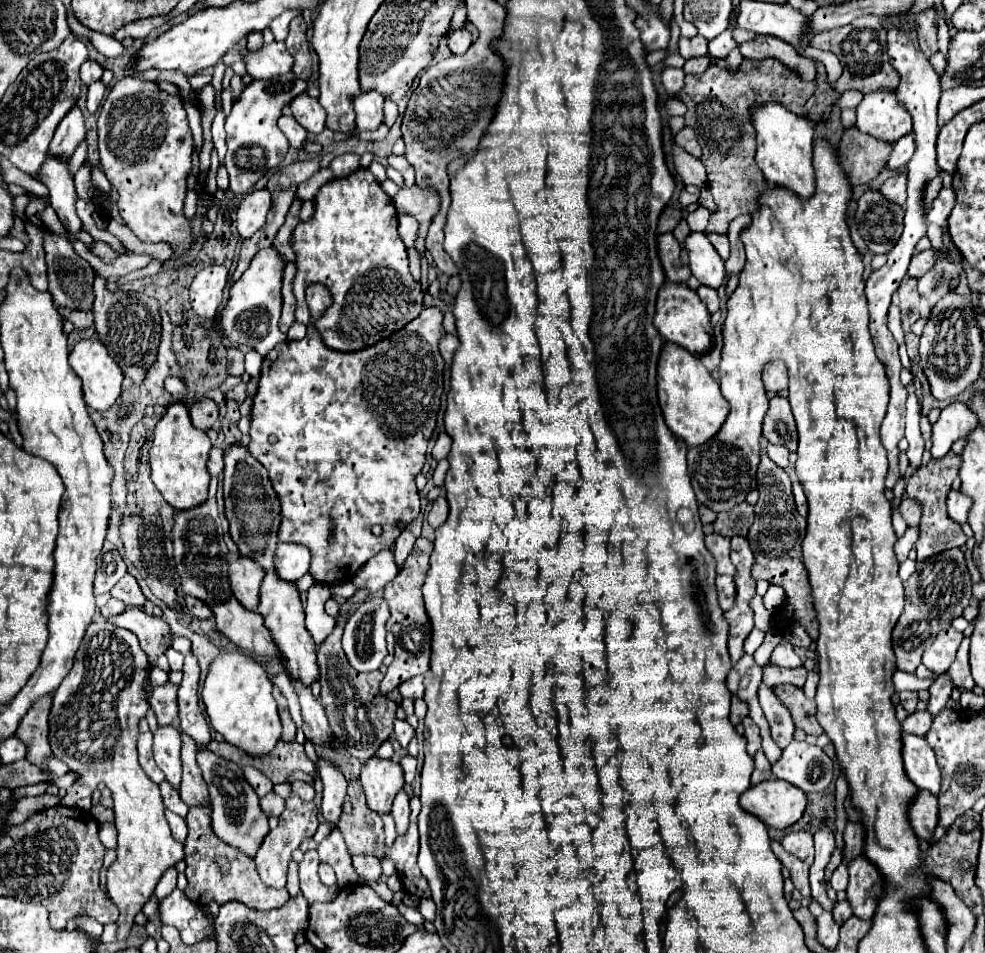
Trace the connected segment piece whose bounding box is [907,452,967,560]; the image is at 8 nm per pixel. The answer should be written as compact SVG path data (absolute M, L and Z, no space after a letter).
M955 452L945 454L939 460L931 460L927 466L919 466L907 480L907 496L915 498L923 504L923 518L921 518L921 536L917 540L917 560L925 560L933 554L945 552L949 548L959 548L965 544L967 536L963 534L961 526L957 522L953 522L945 510L945 502L947 502L947 494L951 490L951 482L953 478L959 474L961 468L961 458Z

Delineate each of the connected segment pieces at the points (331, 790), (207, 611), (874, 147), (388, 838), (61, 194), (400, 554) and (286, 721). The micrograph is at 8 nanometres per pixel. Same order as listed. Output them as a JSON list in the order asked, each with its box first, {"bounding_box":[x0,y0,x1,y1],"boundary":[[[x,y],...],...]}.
[{"bounding_box":[319,760,347,824],"boundary":[[[319,760],[319,774],[323,780],[321,814],[327,822],[337,824],[345,796],[347,796],[347,780],[343,778],[343,774],[333,764],[329,764],[325,760]]]},{"bounding_box":[185,594,213,618],"boundary":[[[185,594],[185,602],[187,602],[187,608],[193,612],[193,616],[197,616],[197,618],[211,618],[213,616],[211,608],[203,600]]]},{"bounding_box":[839,130,891,186],"boundary":[[[845,130],[839,144],[839,164],[849,176],[853,186],[871,182],[885,168],[885,160],[891,152],[891,144],[879,142],[859,130]]]},{"bounding_box":[383,814,397,848],"boundary":[[[391,814],[383,816],[383,824],[385,824],[385,846],[389,848],[389,846],[393,846],[395,838],[397,838],[397,834],[395,834],[395,822],[393,822]]]},{"bounding_box":[41,158,81,242],"boundary":[[[47,158],[45,164],[41,166],[41,182],[49,188],[49,200],[53,210],[57,212],[61,224],[65,230],[71,234],[71,242],[79,240],[81,232],[81,220],[75,212],[75,186],[73,186],[73,176],[67,170],[67,162],[59,158]]]},{"bounding_box":[395,530,415,568],"boundary":[[[403,530],[403,532],[401,532],[401,536],[399,536],[399,538],[397,538],[397,542],[395,542],[395,562],[397,562],[397,566],[399,566],[399,568],[403,566],[405,558],[409,556],[409,552],[411,552],[413,544],[415,544],[415,536],[413,536],[409,530]]]},{"bounding_box":[273,686,297,742],"boundary":[[[277,686],[273,688],[273,696],[275,696],[275,700],[277,700],[279,716],[281,716],[281,722],[283,722],[283,740],[285,740],[285,742],[293,742],[297,728],[295,728],[295,722],[291,720],[289,710],[287,710],[287,700],[285,700],[285,696],[281,694],[281,690],[279,690]]]}]

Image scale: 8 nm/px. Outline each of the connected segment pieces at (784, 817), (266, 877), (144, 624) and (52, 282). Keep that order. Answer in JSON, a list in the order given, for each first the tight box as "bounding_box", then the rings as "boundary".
[{"bounding_box":[739,778,807,830],"boundary":[[[771,778],[745,790],[739,804],[767,826],[783,830],[803,816],[807,796],[789,782]]]},{"bounding_box":[255,794,319,888],"boundary":[[[291,794],[287,800],[285,800],[285,812],[279,816],[279,826],[275,830],[271,830],[257,856],[255,856],[255,864],[257,864],[257,872],[261,876],[261,880],[267,884],[267,886],[273,886],[273,888],[285,888],[285,878],[287,878],[287,868],[289,868],[289,862],[293,860],[293,850],[299,848],[299,844],[305,840],[305,838],[311,838],[315,834],[319,826],[319,810],[315,806],[315,802],[303,802],[297,794]]]},{"bounding_box":[109,608,173,666],"boundary":[[[129,608],[123,614],[113,616],[109,620],[121,628],[131,630],[135,636],[139,636],[141,648],[149,656],[151,666],[155,666],[159,654],[163,654],[171,646],[173,634],[171,634],[169,624],[163,618],[157,618],[157,616],[145,614],[141,610]]]},{"bounding_box":[41,224,95,310],"boundary":[[[41,224],[45,230],[43,248],[45,248],[45,260],[47,260],[47,276],[49,276],[49,292],[55,300],[55,306],[59,308],[77,308],[77,310],[91,310],[95,294],[93,294],[93,278],[95,272],[91,266],[73,250],[67,238],[53,234],[45,224]]]}]

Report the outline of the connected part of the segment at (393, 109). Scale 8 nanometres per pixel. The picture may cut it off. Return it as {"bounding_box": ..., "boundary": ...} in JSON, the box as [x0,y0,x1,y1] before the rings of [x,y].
{"bounding_box":[383,100,397,126],"boundary":[[[385,100],[385,104],[383,104],[383,124],[393,126],[395,118],[397,118],[397,104]]]}

